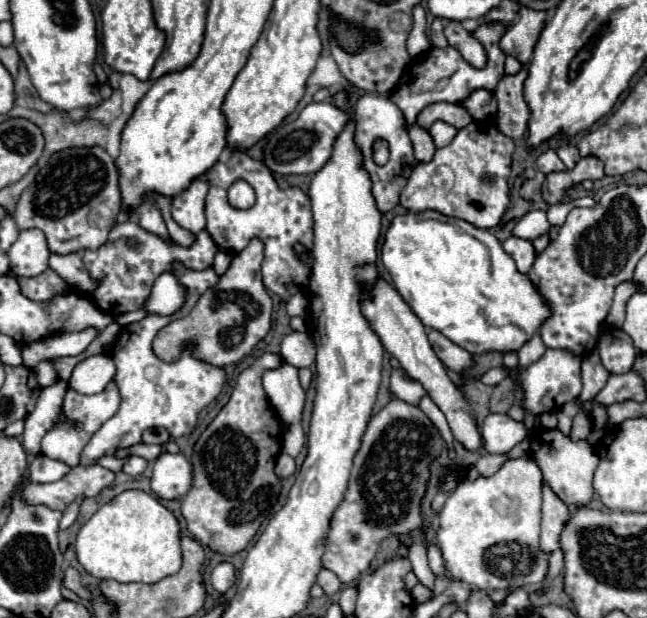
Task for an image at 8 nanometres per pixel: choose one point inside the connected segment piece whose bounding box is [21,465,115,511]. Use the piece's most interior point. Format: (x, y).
(81, 482)

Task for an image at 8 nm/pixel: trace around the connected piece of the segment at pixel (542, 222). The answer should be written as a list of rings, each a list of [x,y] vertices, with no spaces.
[[[529,211],[513,229],[513,235],[521,237],[521,239],[535,239],[539,235],[543,235],[549,229],[545,211]]]

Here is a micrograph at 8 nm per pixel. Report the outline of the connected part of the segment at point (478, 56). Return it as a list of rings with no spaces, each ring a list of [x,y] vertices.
[[[449,21],[449,25],[445,27],[445,37],[449,41],[451,47],[455,47],[473,67],[481,69],[485,67],[487,63],[487,57],[485,57],[485,51],[481,47],[481,43],[477,39],[473,39],[463,27],[459,21]]]

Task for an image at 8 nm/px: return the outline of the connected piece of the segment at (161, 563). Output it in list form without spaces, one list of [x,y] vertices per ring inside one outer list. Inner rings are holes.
[[[123,491],[105,503],[79,531],[77,559],[87,573],[119,583],[157,583],[181,569],[181,535],[177,517],[145,491]]]

